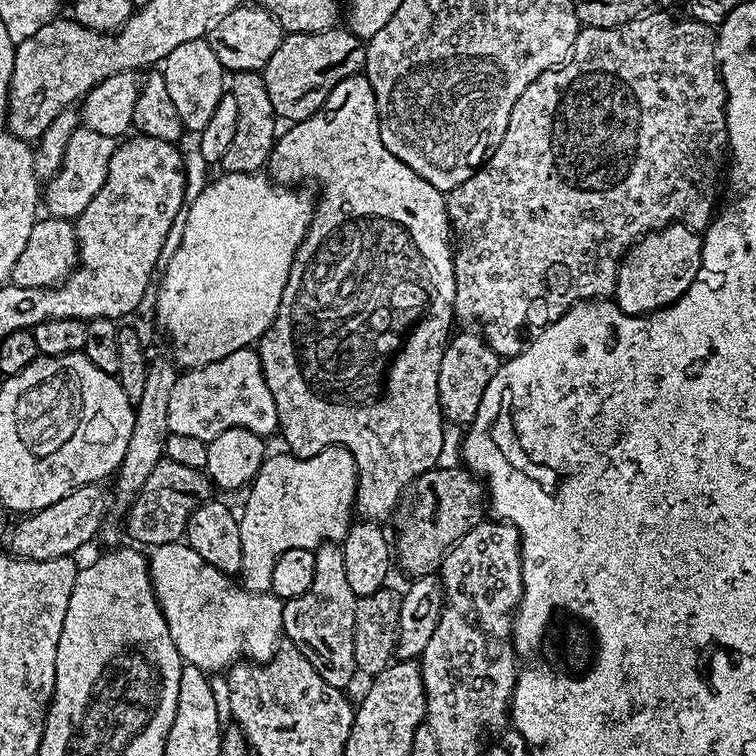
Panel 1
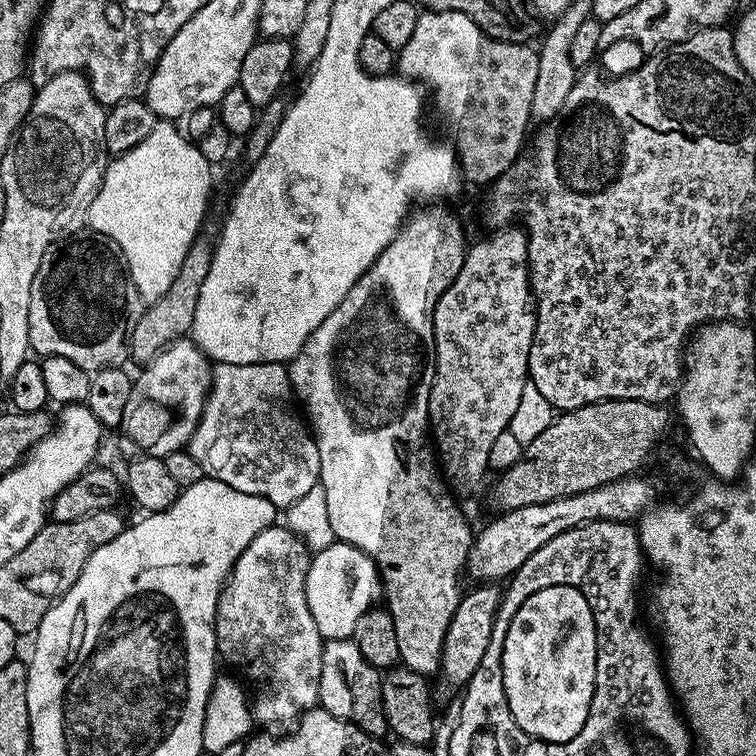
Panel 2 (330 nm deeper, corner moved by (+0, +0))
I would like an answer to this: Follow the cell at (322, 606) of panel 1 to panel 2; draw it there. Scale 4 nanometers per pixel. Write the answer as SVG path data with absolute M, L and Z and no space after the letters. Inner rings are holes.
M355 639L324 641L319 707L334 714L334 718L342 718L358 726L373 738L383 737L388 732L386 714L380 697L381 679L377 668L370 666L370 662L362 658L362 650L358 650Z

